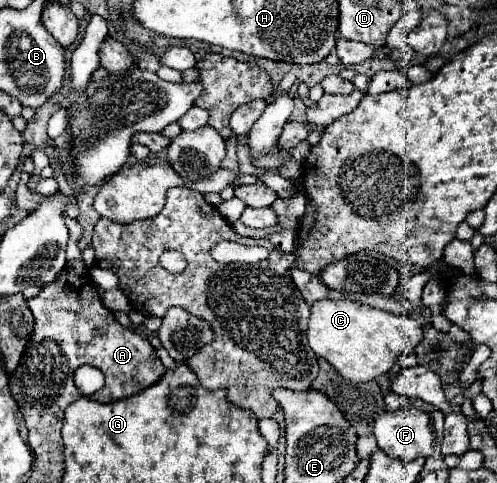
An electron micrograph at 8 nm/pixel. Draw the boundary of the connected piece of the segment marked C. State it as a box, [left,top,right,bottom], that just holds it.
[308,300,424,382]

